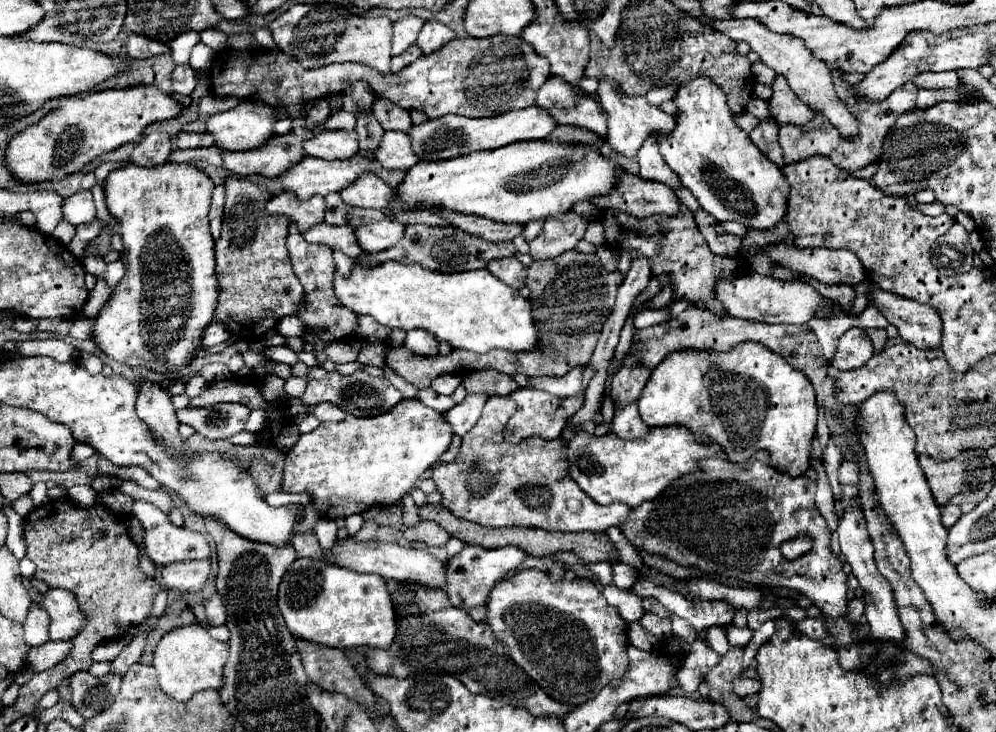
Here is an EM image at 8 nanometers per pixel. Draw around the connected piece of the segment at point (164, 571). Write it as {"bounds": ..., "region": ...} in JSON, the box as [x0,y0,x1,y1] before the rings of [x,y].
{"bounds":[158,561,210,591],"region":[[[180,561],[158,569],[162,585],[168,589],[198,591],[210,573],[210,561]]]}

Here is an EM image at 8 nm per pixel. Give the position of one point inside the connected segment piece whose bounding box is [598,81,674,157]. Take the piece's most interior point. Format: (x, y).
(630, 119)

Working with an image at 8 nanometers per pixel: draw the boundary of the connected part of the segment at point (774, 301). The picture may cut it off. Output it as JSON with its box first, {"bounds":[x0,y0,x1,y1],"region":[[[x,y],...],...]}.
{"bounds":[716,273,866,323],"region":[[[758,273],[740,275],[738,279],[724,279],[716,283],[716,297],[732,317],[738,319],[752,319],[764,323],[808,323],[810,317],[832,317],[836,311],[846,315],[860,315],[866,309],[866,287],[858,287],[856,299],[850,307],[842,307],[838,301],[830,297],[822,297],[814,287],[804,281],[780,281],[772,277],[764,277]]]}

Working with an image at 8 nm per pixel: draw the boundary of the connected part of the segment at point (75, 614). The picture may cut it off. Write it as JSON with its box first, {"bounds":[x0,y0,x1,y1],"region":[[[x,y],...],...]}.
{"bounds":[38,589,86,641],"region":[[[48,589],[38,605],[50,617],[52,641],[68,641],[86,625],[86,617],[78,607],[76,597],[66,589]]]}

